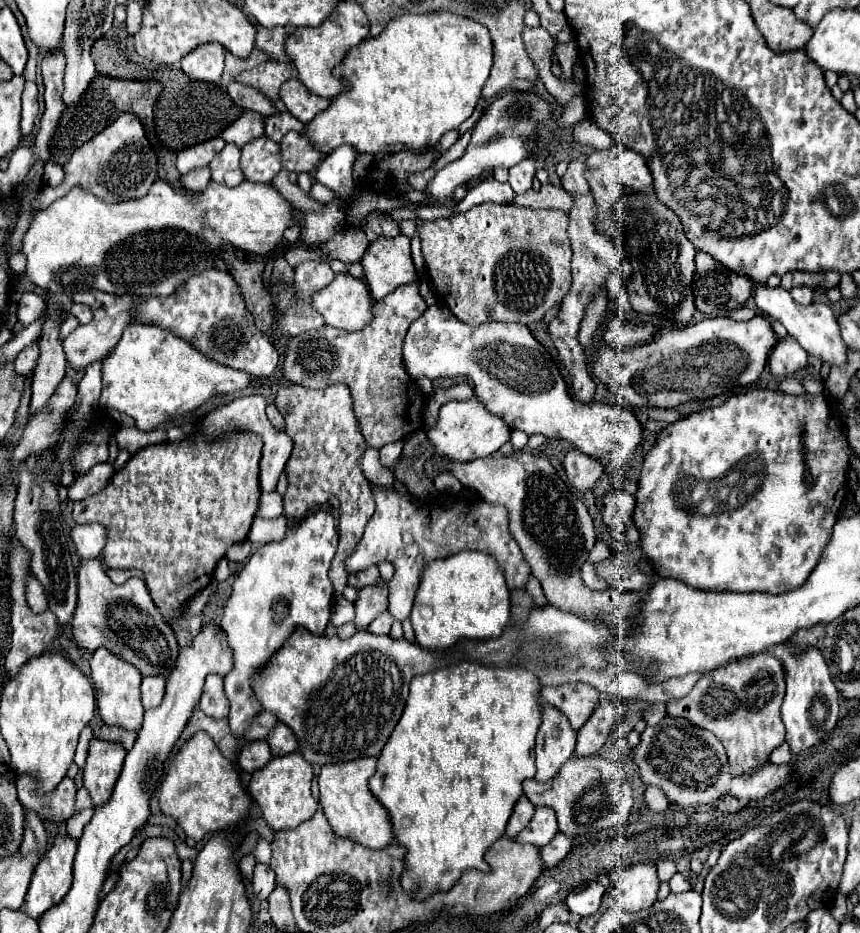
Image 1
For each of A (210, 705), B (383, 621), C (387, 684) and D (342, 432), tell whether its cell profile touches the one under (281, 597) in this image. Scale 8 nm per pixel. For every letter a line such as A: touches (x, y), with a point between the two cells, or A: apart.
A: touches (225, 696)
B: apart
C: touches (274, 656)
D: touches (334, 556)

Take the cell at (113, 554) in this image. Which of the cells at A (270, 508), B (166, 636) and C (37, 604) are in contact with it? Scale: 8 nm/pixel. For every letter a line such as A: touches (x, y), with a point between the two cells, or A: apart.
A: touches (258, 504)
B: touches (156, 606)
C: apart

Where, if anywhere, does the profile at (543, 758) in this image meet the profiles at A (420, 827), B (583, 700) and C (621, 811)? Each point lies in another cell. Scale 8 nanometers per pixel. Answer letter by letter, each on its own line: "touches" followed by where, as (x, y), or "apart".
A: touches (534, 742)
B: touches (563, 714)
C: touches (557, 771)

